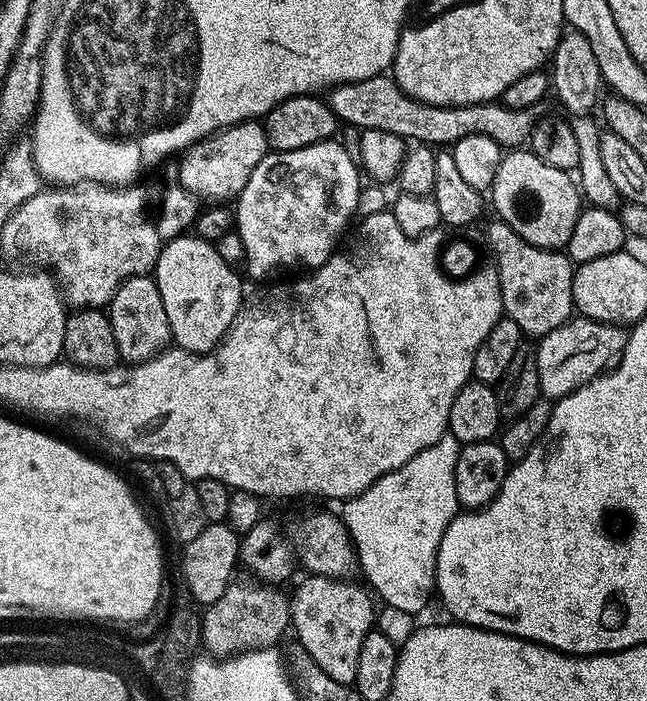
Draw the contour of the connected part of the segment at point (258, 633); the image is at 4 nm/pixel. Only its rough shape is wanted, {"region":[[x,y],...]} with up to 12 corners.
{"region":[[233,582],[203,609],[207,655],[272,648],[290,628],[290,600]]}

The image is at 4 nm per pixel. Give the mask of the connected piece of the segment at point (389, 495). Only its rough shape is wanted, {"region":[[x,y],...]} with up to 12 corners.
{"region":[[445,434],[343,501],[357,557],[380,552],[375,595],[433,599],[458,514]]}

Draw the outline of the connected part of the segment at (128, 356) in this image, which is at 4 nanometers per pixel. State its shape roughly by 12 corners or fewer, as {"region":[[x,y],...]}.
{"region":[[151,275],[122,284],[106,311],[120,360],[173,343]]}

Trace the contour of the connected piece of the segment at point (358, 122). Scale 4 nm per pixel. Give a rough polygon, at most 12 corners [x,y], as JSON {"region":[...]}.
{"region":[[388,74],[331,89],[356,130],[420,146],[470,134],[501,149],[529,143],[531,111],[502,102],[453,108],[406,95]]}

